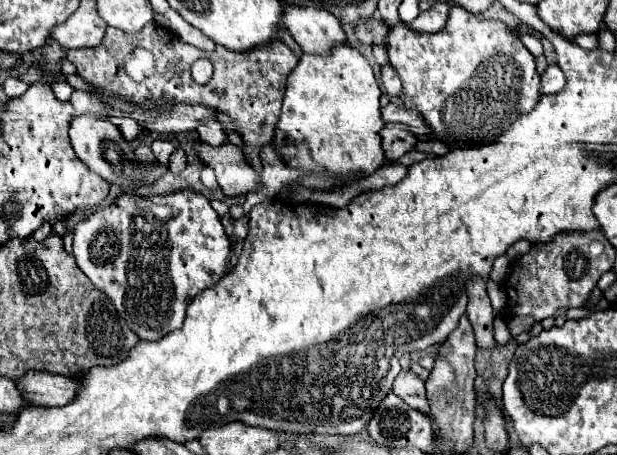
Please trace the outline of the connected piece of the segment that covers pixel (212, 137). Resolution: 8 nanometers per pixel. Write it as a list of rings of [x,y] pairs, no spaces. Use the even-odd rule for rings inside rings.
[[[213,118],[201,122],[201,126],[197,128],[197,136],[199,136],[201,142],[205,142],[205,144],[209,144],[213,148],[221,148],[221,146],[225,146],[229,142],[225,128]]]

